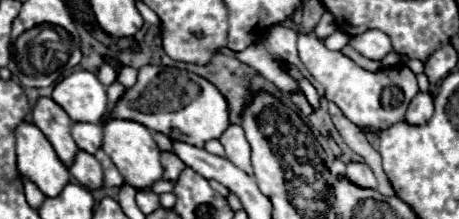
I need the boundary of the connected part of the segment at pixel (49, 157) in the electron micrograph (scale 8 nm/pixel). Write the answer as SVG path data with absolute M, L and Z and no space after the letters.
M26 121L16 129L16 165L20 175L30 179L46 197L56 197L70 179L50 141Z

